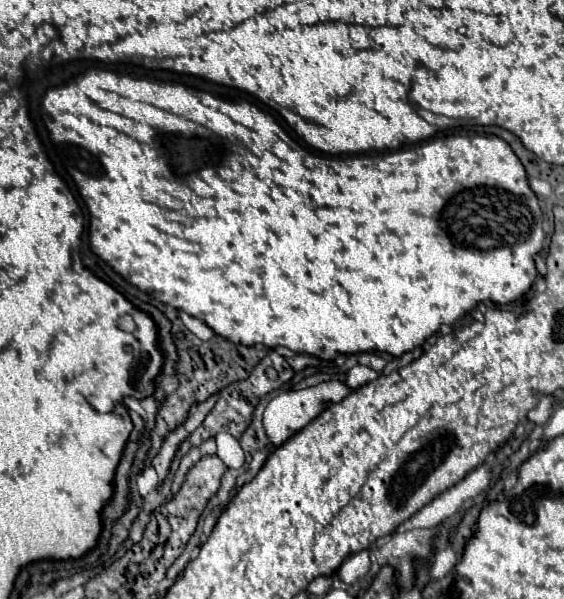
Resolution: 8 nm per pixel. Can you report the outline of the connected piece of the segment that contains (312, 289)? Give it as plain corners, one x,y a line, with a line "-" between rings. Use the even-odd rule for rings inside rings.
88,69
60,87
44,93
40,113
50,133
56,155
66,165
74,179
80,197
90,211
89,242
94,255
110,265
122,279
150,297
204,321
216,335
242,345
262,343
266,347
288,347
294,353
310,353
324,361
346,353
384,351
400,357
406,351
422,345
440,325
452,325
458,317
472,311
480,301
506,305
522,297
536,279
534,255
542,249
542,211
538,197
528,185
526,171
510,145
496,135
458,135
446,139
430,139
410,149
382,151
372,155
314,155
298,145
280,123
258,109
250,101
226,101
206,91
198,91
180,83
152,81
136,75
116,73
110,69
-
162,135
170,137
204,137
220,141
224,153
216,165
208,165
184,177
176,177
170,169
170,155
162,143

